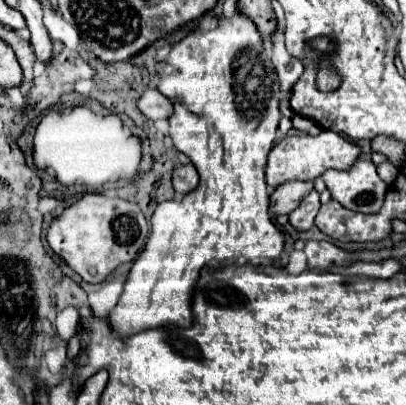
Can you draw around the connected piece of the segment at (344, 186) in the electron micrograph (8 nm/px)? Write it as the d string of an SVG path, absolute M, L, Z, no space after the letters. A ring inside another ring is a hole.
M359 159L353 169L325 171L325 185L335 201L351 211L377 213L383 207L389 185L377 175L373 161Z

